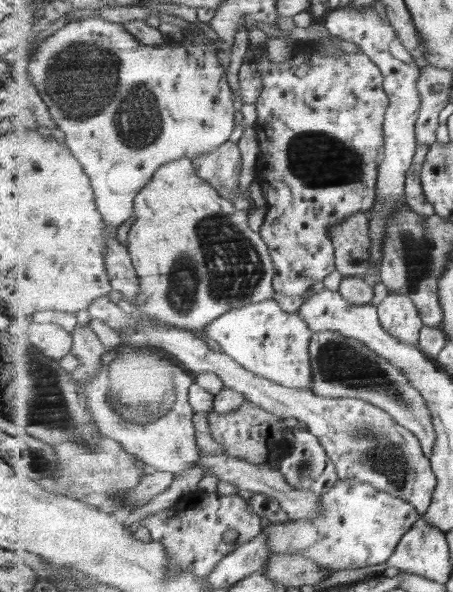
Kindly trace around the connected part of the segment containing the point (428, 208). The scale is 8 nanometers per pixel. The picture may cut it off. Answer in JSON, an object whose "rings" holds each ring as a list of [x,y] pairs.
{"rings":[[[419,143],[414,157],[414,164],[409,168],[406,179],[406,204],[415,213],[428,220],[437,218],[436,209],[426,199],[422,184],[422,169],[431,145]]]}

